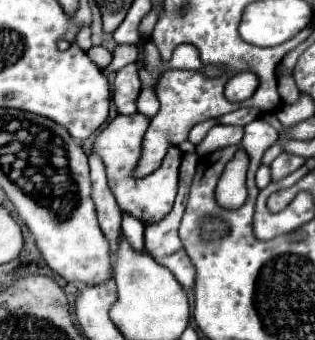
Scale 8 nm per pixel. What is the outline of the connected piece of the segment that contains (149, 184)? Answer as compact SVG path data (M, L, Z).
M143 113L133 115L117 115L113 121L103 127L103 131L97 135L93 143L93 151L101 155L105 167L107 167L107 179L109 187L119 203L119 209L125 213L133 213L139 221L157 221L159 217L165 217L171 211L171 205L177 195L177 179L179 179L179 165L181 165L181 151L177 147L169 147L163 163L159 169L149 173L147 177L135 177L135 165L141 157L141 141L147 131L149 119Z

